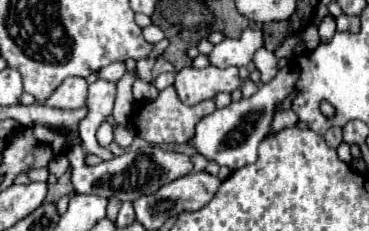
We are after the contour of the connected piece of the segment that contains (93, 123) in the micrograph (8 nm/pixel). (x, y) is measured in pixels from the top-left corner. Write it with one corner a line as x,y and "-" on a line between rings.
96,80
94,84
90,84
88,98
86,98
88,114
86,114
86,118
80,120
80,126
78,126
78,132
80,132
80,138
84,140
86,152
96,154
102,160
114,158
108,148
102,148
96,142
96,130
104,122
104,118
110,116
110,110
114,104
114,94
116,94
116,84
112,84
112,82

